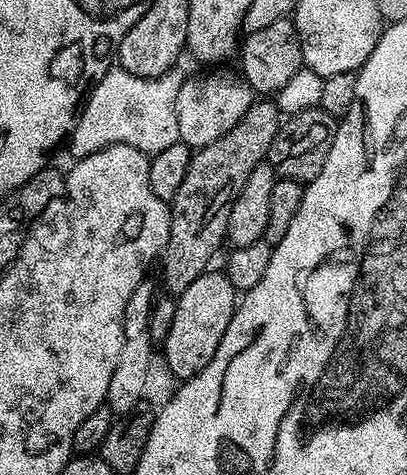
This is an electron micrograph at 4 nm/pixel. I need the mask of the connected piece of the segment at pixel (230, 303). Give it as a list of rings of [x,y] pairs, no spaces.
[[[205,270],[194,284],[190,284],[176,298],[174,320],[170,332],[164,338],[164,362],[176,380],[193,378],[218,352],[222,336],[226,336],[226,324],[230,324],[232,313],[238,305],[238,291],[230,284],[227,273],[218,270]]]

